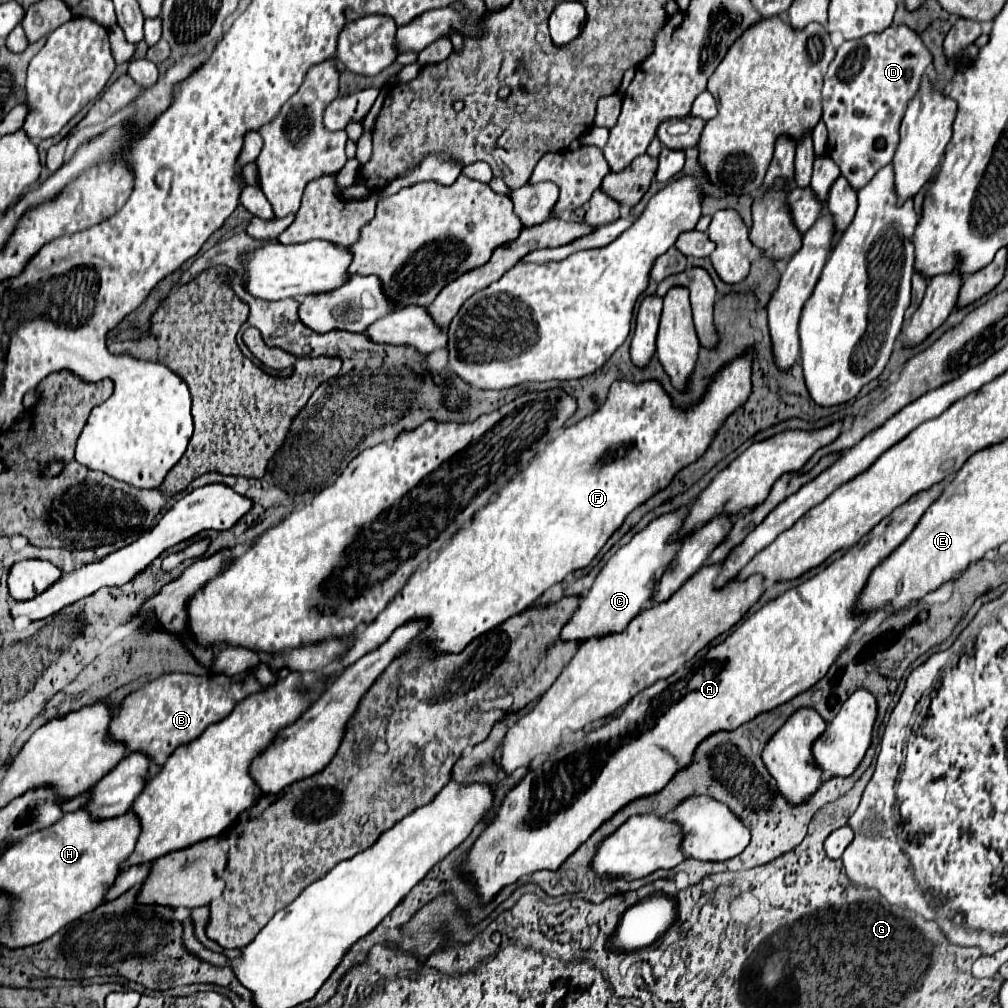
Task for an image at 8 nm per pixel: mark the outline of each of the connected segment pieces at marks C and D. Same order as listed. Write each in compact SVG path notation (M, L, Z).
M682 509L662 515L654 519L644 531L634 535L634 539L628 545L618 549L596 577L592 589L580 599L578 611L572 615L570 623L564 625L560 633L562 635L560 641L582 643L596 635L610 635L612 631L622 631L624 625L628 625L644 609L644 605L650 603L656 581L662 577L666 565L674 559L674 555L682 547L682 541L670 543L672 535L682 527L682 523L684 523Z
M906 25L888 27L880 35L870 33L862 39L844 41L838 47L836 57L824 75L822 121L828 129L828 157L840 167L840 175L848 179L852 189L860 191L866 183L870 183L870 179L876 175L876 171L880 171L884 165L888 165L892 161L896 145L898 145L900 121L908 107L908 99L912 99L912 95L916 95L924 75L928 75L928 79L936 77L936 71L932 65L932 55L926 49L926 45L922 43L920 35L916 35Z

